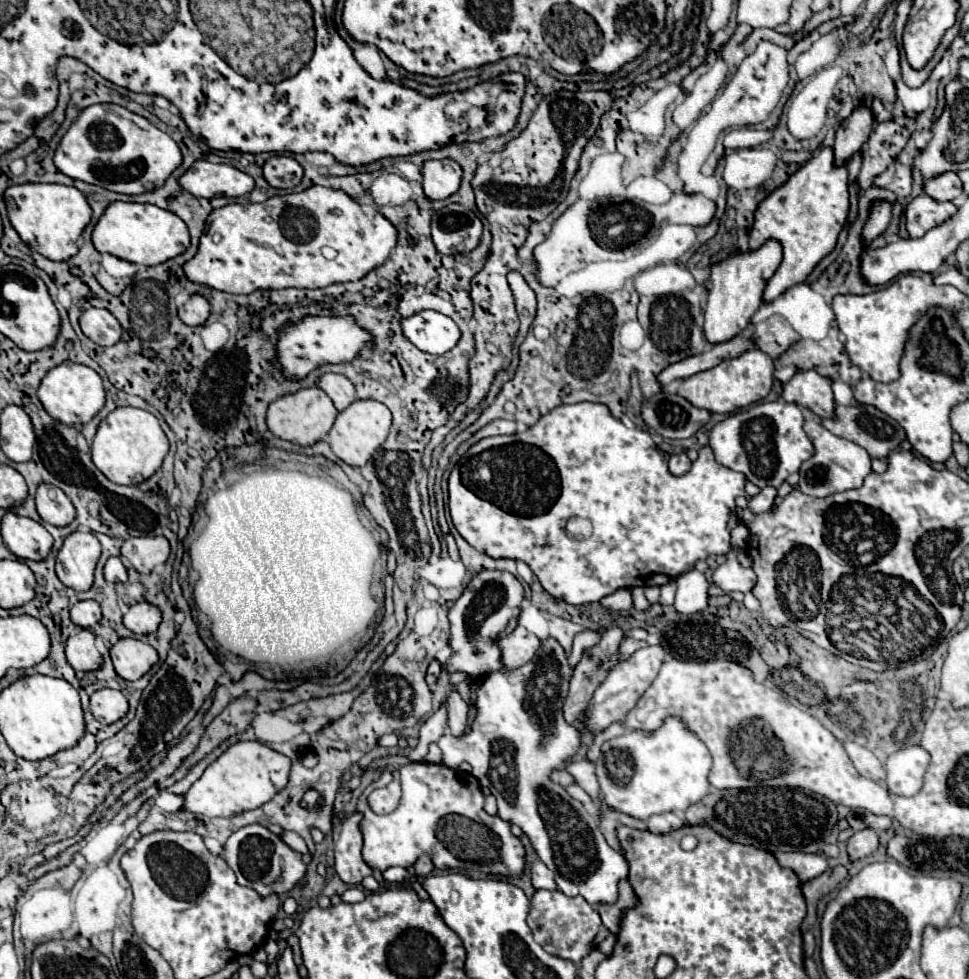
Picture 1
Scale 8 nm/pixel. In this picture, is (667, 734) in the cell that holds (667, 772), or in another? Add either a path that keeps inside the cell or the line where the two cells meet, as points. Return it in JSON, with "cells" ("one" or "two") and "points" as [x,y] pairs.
{"cells":"one","points":[[675,754]]}

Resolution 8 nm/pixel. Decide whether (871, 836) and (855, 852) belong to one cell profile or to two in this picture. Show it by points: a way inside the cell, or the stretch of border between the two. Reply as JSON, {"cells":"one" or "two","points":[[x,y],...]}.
{"cells":"one","points":[[864,847]]}

